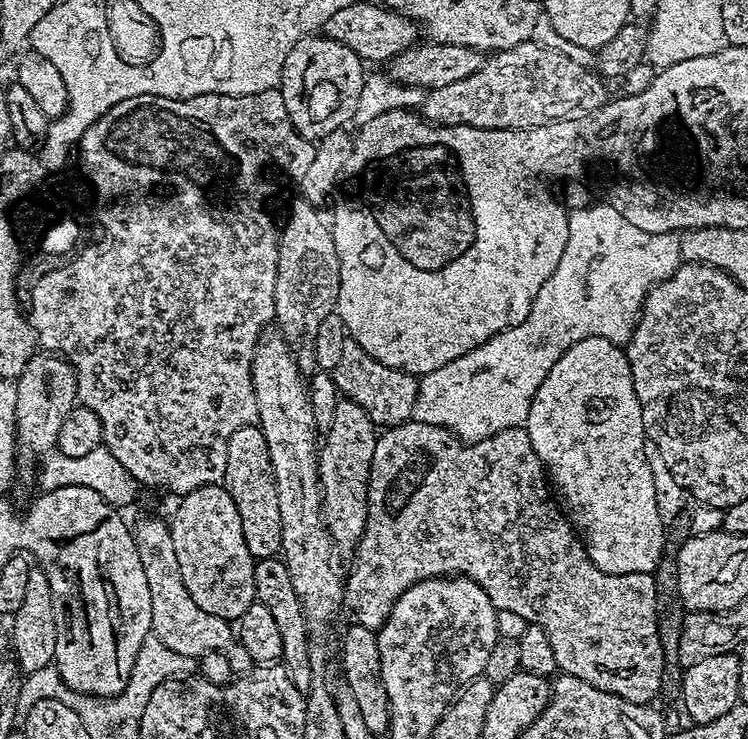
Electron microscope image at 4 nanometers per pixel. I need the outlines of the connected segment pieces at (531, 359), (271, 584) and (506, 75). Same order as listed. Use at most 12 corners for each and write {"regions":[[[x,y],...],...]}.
{"regions":[[[570,212],[523,327],[419,377],[411,419],[464,442],[527,421],[567,348],[632,337],[672,275]],[[283,559],[254,564],[256,599],[282,638],[290,682],[312,689],[310,633]],[[493,52],[418,112],[491,133],[582,118],[606,96],[575,59]]]}

